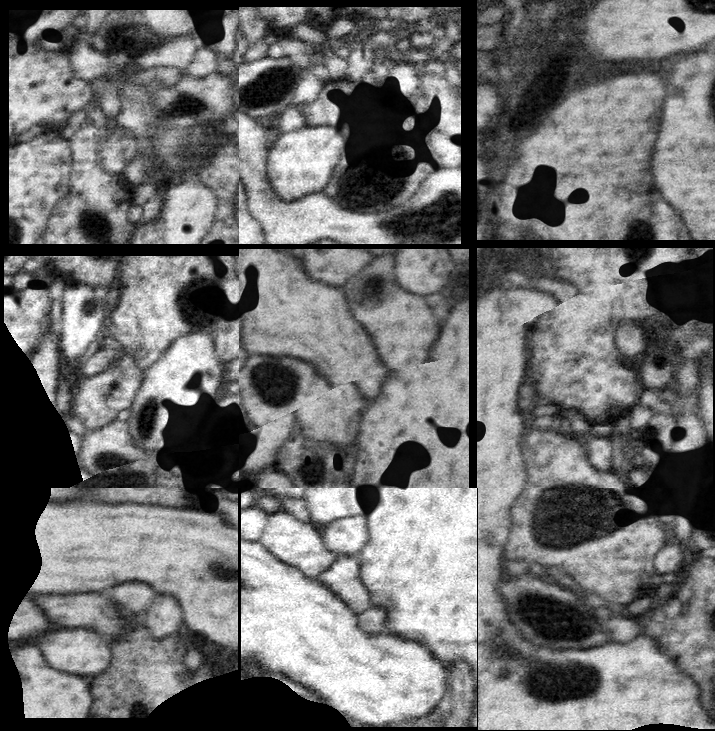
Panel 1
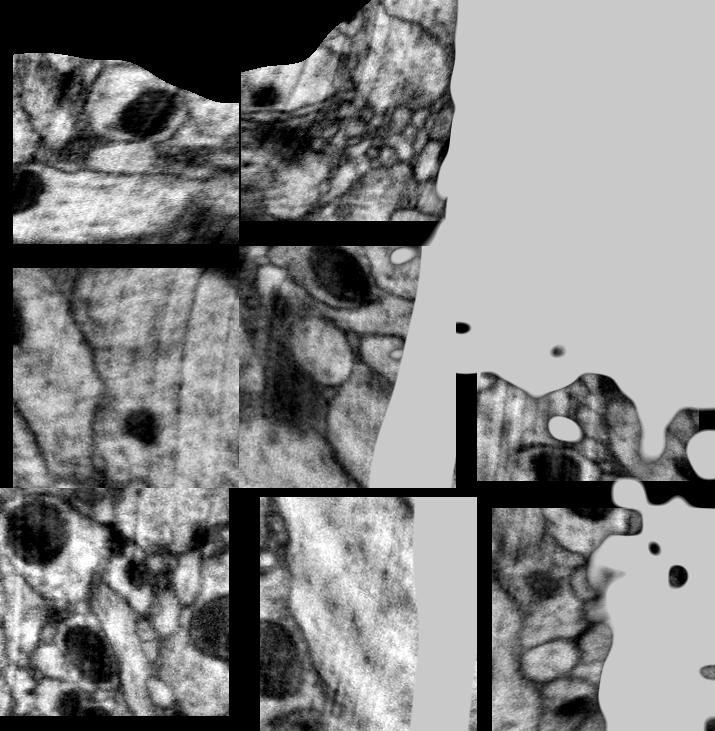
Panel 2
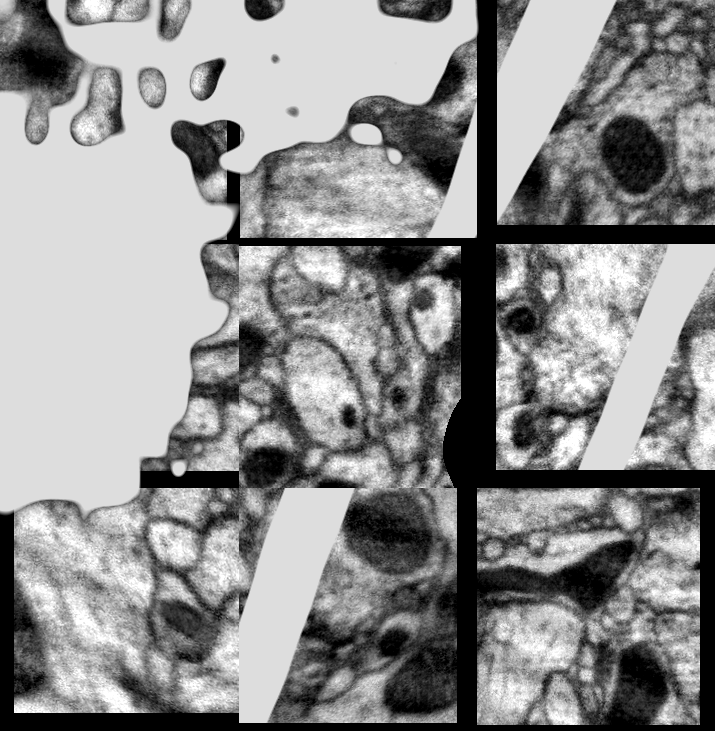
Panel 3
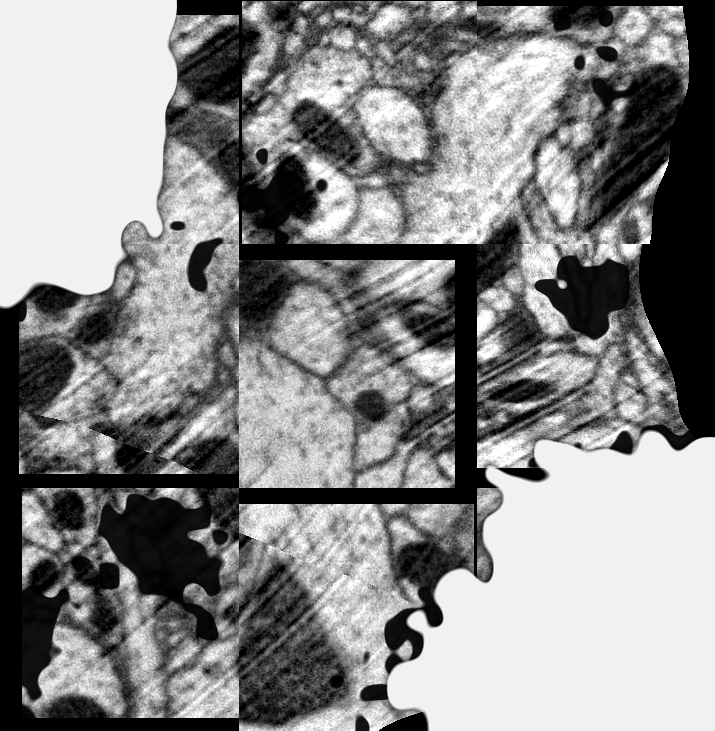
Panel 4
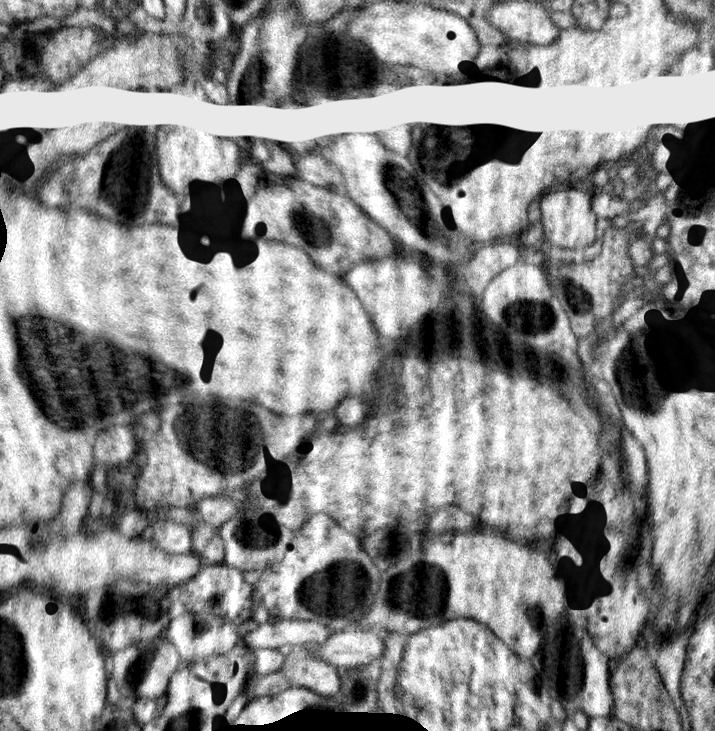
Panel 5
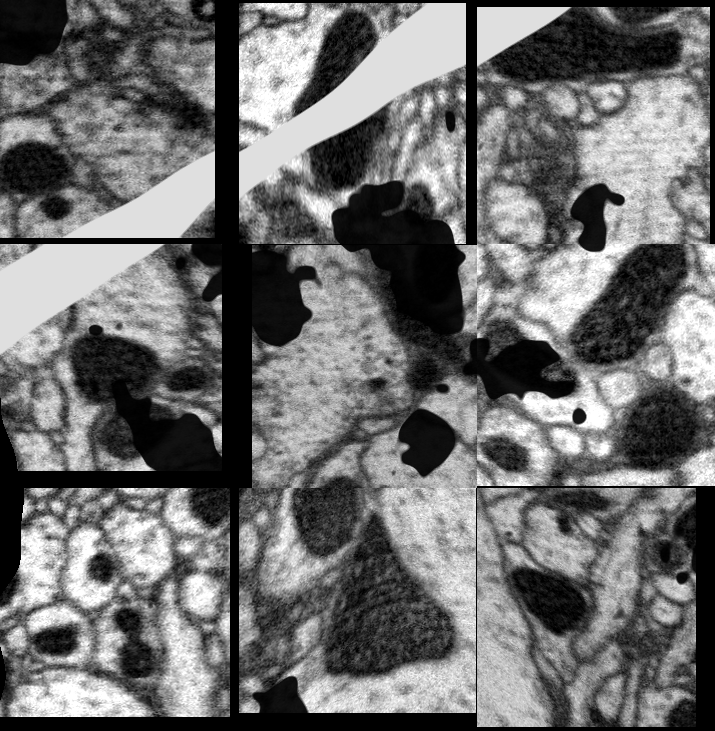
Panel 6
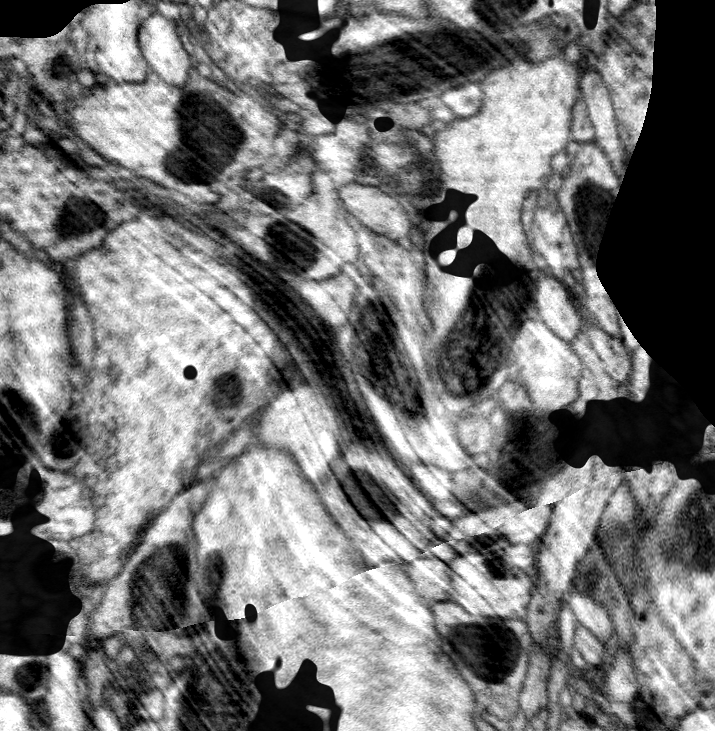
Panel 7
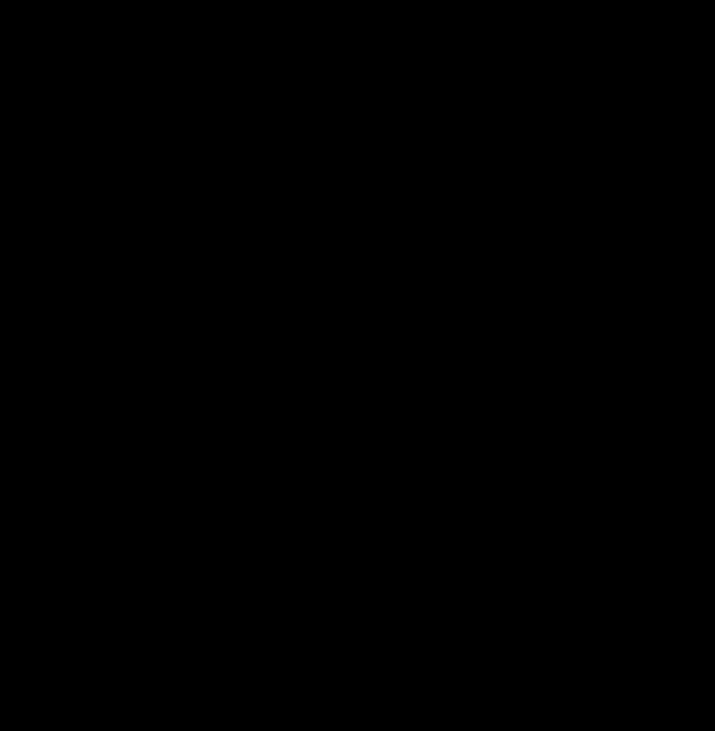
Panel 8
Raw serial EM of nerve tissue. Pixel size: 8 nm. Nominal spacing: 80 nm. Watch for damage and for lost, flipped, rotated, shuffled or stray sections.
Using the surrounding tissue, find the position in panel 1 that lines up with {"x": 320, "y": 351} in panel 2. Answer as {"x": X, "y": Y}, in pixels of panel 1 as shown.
{"x": 422, "y": 255}

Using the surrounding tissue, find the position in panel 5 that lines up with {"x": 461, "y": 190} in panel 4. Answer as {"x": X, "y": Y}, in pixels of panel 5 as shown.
{"x": 519, "y": 175}

